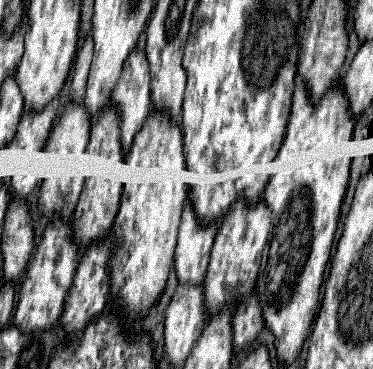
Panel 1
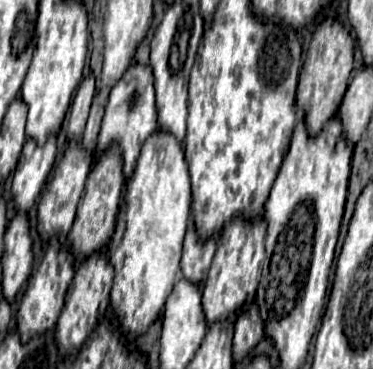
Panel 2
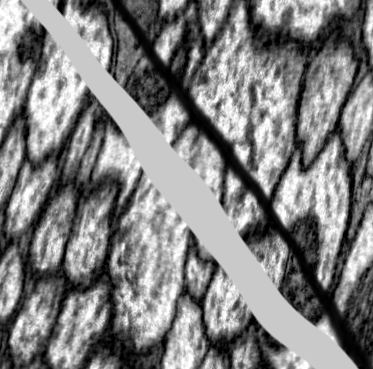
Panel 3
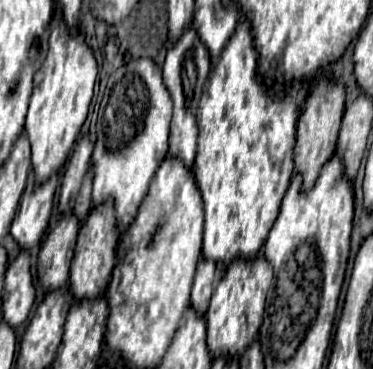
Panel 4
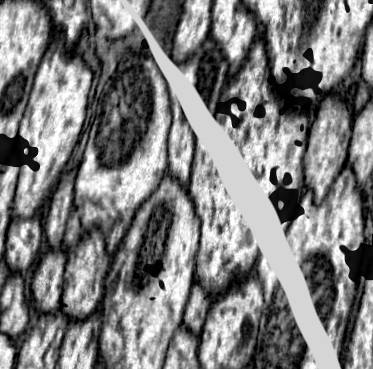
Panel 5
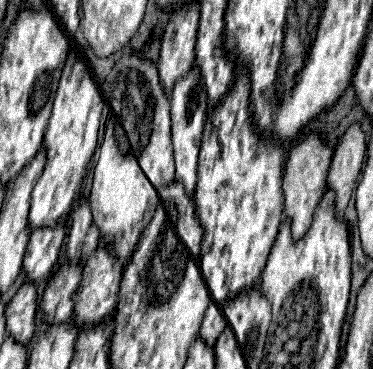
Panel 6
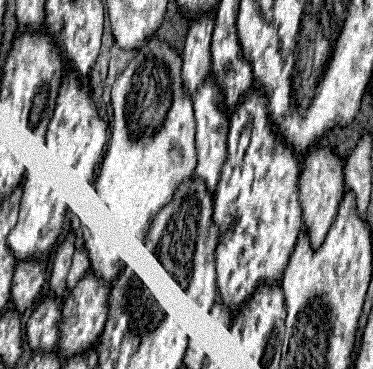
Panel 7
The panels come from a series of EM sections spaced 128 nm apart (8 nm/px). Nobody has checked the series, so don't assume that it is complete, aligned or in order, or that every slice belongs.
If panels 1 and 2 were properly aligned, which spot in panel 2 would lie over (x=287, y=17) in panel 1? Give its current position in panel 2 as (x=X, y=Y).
(x=288, y=26)

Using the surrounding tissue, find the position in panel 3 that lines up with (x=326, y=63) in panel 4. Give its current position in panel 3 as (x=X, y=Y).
(x=330, y=59)

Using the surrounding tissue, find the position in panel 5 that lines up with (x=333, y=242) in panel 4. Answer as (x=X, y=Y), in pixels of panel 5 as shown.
(x=341, y=237)

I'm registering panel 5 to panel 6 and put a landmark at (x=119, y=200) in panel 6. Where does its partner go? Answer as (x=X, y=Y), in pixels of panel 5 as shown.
(x=104, y=208)

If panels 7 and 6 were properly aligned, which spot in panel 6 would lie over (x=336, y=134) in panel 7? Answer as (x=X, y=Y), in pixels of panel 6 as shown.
(x=325, y=141)

